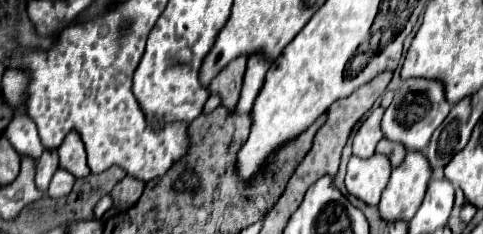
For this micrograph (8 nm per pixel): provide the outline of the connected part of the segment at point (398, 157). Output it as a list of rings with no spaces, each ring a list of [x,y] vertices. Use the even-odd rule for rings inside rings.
[[[386,137],[380,139],[376,151],[378,151],[378,153],[386,153],[386,155],[390,157],[390,161],[392,161],[392,167],[400,165],[400,163],[404,161],[406,153],[408,153],[404,145],[400,145],[400,143],[396,143],[396,141],[386,141]]]

